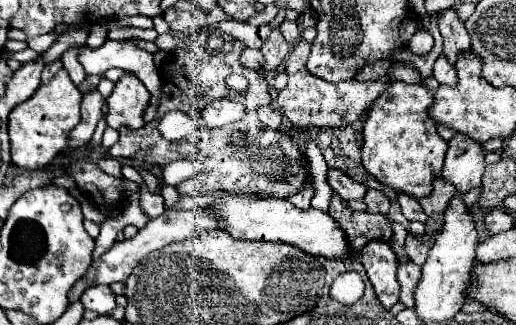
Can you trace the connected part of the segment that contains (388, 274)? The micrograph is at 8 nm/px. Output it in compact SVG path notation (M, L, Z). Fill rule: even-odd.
M384 240L368 242L362 248L362 264L382 306L392 308L398 302L400 284L396 278L398 260L390 244Z

